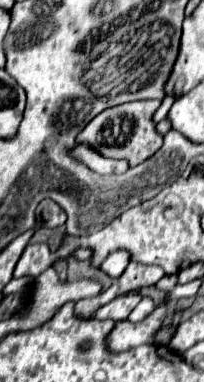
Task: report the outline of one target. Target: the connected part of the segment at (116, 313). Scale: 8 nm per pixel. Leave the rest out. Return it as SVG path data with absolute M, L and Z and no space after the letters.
M130 292L130 294L126 294L126 296L118 296L118 298L114 298L110 304L102 306L102 308L96 312L96 316L98 316L98 320L106 320L106 318L110 318L110 320L114 320L114 322L126 320L128 314L138 306L140 300L142 300L142 294L140 294L140 292Z

